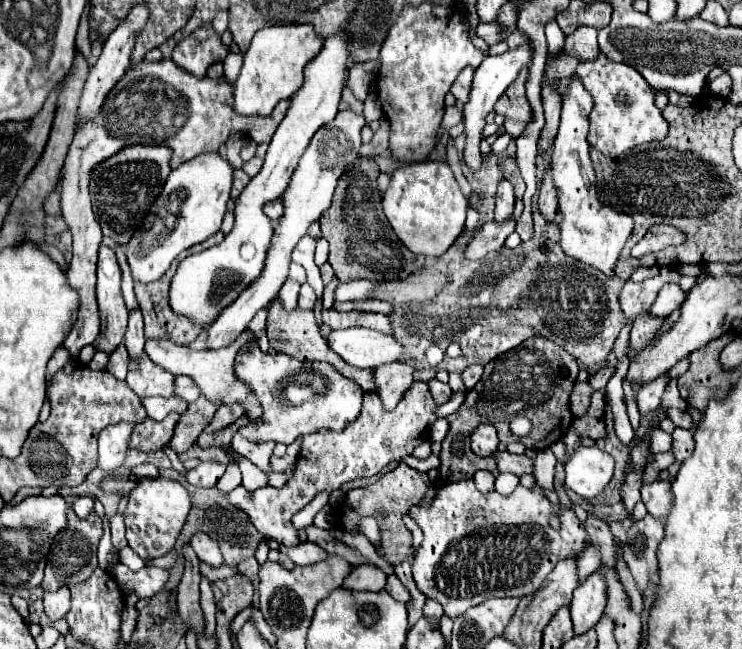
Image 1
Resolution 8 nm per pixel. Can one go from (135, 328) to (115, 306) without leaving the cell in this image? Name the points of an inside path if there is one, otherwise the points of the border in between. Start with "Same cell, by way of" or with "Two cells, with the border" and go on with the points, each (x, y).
Two cells, with the border (124, 342), (130, 310)

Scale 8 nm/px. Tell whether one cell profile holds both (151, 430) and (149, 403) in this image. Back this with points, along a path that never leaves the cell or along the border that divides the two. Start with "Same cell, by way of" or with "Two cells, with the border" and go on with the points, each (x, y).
Two cells, with the border (148, 418), (162, 421), (172, 412), (177, 412), (180, 416)

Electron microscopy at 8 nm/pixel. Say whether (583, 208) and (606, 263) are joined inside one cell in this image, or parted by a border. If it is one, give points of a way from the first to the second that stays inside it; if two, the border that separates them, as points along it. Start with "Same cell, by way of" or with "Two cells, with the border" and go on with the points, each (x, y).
Same cell, by way of (601, 251)

